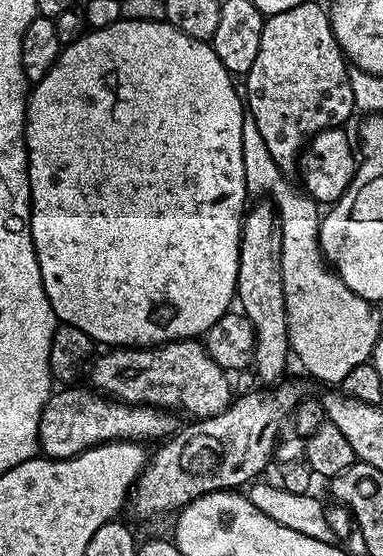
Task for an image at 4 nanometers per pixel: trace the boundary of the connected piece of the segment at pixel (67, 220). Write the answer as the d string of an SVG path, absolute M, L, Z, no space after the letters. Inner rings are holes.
M121 19L121 20L119 20L119 21L118 21L118 22L114 22L114 26L106 26L106 27L105 27L105 28L93 28L93 29L91 29L91 30L89 30L89 31L87 31L87 32L85 32L85 33L84 33L84 36L83 36L83 37L82 37L82 38L78 38L78 39L77 39L77 40L75 40L75 41L74 41L74 43L73 43L73 44L65 44L65 45L63 45L63 47L61 47L61 49L60 49L60 56L59 56L59 58L57 58L57 60L56 60L56 61L55 61L55 62L54 62L54 66L50 66L50 70L49 70L49 71L48 71L48 73L47 73L47 74L46 74L46 78L42 78L42 79L41 79L41 80L37 80L37 81L35 81L35 83L33 83L33 84L32 84L32 85L31 85L31 88L30 88L30 91L29 91L29 93L28 93L28 109L27 109L27 110L26 110L26 118L25 118L25 119L24 119L24 145L25 145L25 146L26 146L26 150L27 150L27 151L28 151L28 181L29 181L29 182L30 182L30 198L31 198L31 199L32 199L32 213L31 213L31 214L30 214L30 230L31 230L31 231L32 231L32 237L33 237L33 238L34 238L34 250L35 250L35 251L36 251L36 257L37 257L37 258L38 258L38 266L39 266L39 267L40 267L40 273L41 273L41 274L42 274L42 286L46 286L46 298L50 298L50 306L51 306L51 307L52 307L52 309L53 309L53 310L54 310L54 314L55 314L55 315L56 315L56 318L57 318L57 321L59 321L59 323L62 323L62 324L69 324L69 325L70 325L70 326L78 326L78 330L82 330L82 334L86 334L86 335L87 335L87 336L88 336L88 337L89 337L89 338L90 338L90 339L91 339L91 340L92 340L92 341L93 341L93 342L95 342L95 343L96 343L96 344L97 344L97 345L100 345L100 344L104 344L104 345L100 345L100 346L115 346L115 347L117 347L117 348L150 348L150 347L153 347L153 346L155 346L155 345L158 345L158 344L169 344L169 343L170 343L170 342L174 342L174 341L175 341L175 340L190 340L190 339L193 339L193 338L200 338L200 337L203 337L203 336L204 336L204 335L205 335L205 334L206 334L206 333L208 333L208 331L209 331L209 330L210 330L210 326L214 326L214 322L218 322L218 318L222 318L222 317L223 317L223 316L225 316L225 314L226 314L226 313L227 313L227 312L229 312L229 310L230 310L230 309L231 309L231 308L232 308L232 307L233 307L233 304L234 304L234 301L235 301L235 300L236 300L236 279L237 279L237 278L238 278L238 254L239 254L239 253L240 253L240 226L241 226L241 224L243 224L243 223L244 223L244 213L245 213L245 211L246 211L246 203L245 203L245 204L244 204L244 200L245 200L245 201L247 201L247 200L248 200L248 199L249 199L249 195L248 195L248 187L247 187L247 186L246 186L246 174L245 174L245 173L244 173L244 167L243 167L243 166L242 166L242 122L243 122L243 121L244 121L244 118L245 118L245 115L246 115L246 104L245 104L245 101L244 101L244 100L243 100L243 99L242 99L242 92L241 92L241 89L240 89L240 88L239 88L239 87L238 87L238 84L237 84L237 81L236 81L236 80L235 80L235 79L234 79L234 77L233 77L233 75L232 75L232 73L230 73L230 72L228 72L228 71L227 71L227 70L226 70L226 66L222 66L222 62L218 62L218 54L214 54L214 50L213 50L213 49L212 49L212 46L211 46L211 43L209 43L209 41L207 41L207 40L199 40L199 39L198 39L198 38L190 38L190 34L182 34L182 30L178 30L178 29L177 29L177 28L176 28L176 27L175 27L175 26L174 26L174 25L172 25L172 24L169 24L169 23L167 23L167 22L130 22L130 21L129 21L129 20L122 20L122 19Z

